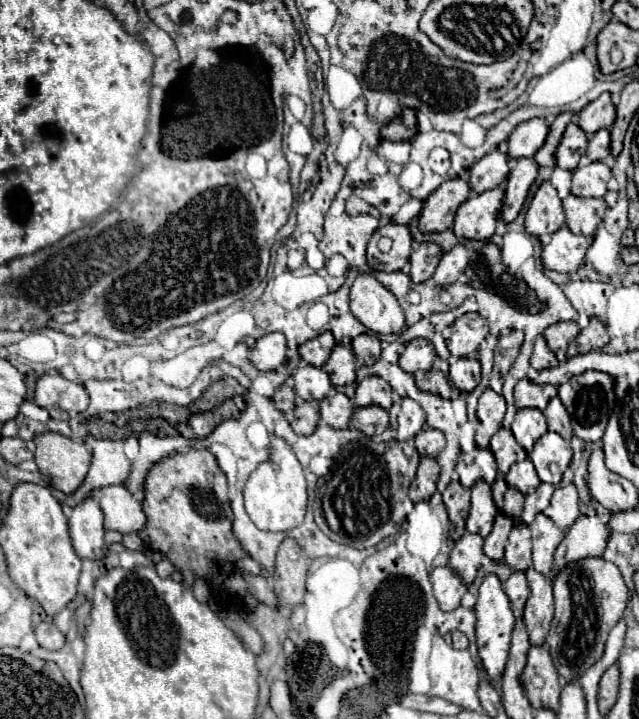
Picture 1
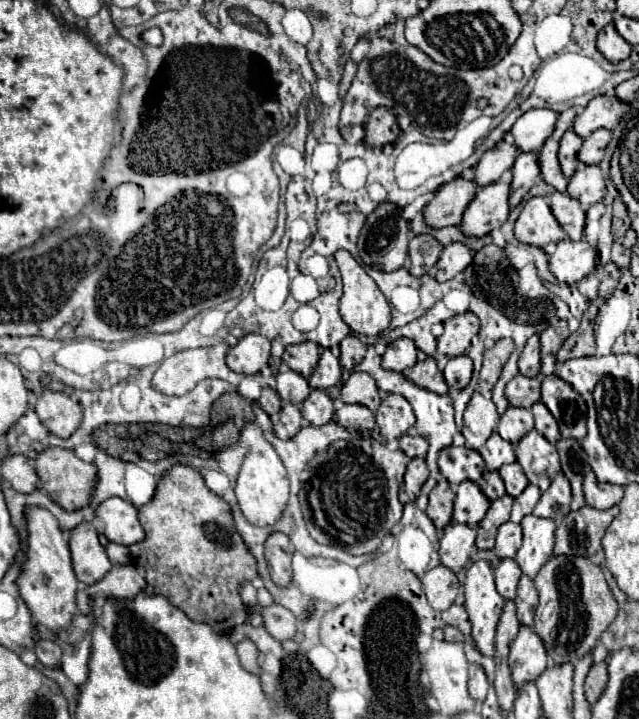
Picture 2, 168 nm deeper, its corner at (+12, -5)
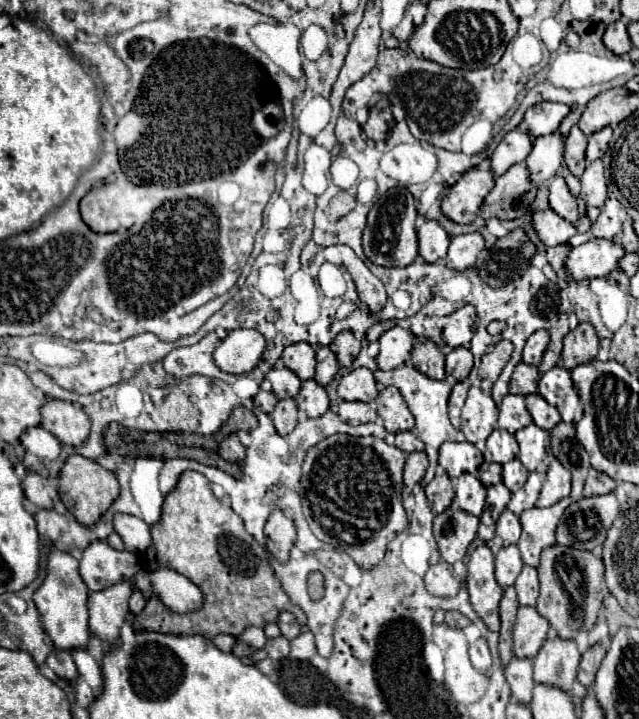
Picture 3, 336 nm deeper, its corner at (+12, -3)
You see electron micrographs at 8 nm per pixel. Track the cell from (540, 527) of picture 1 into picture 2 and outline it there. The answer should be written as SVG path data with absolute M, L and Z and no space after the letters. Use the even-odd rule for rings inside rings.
M524 516L520 522L524 530L524 544L516 554L516 562L528 578L534 578L554 550L554 522L548 518Z

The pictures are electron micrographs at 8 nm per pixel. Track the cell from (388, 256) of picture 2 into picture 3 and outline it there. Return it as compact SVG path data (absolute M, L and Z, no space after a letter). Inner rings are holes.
M398 186L390 188L378 198L372 206L364 230L364 252L366 256L380 266L408 266L418 256L418 236L416 236L416 200L414 196Z

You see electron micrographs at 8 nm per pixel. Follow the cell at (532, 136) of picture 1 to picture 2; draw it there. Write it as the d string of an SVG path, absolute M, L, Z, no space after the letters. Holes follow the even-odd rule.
M528 110L516 120L510 134L514 136L514 144L520 152L538 152L546 138L552 134L554 124L556 114L552 110Z

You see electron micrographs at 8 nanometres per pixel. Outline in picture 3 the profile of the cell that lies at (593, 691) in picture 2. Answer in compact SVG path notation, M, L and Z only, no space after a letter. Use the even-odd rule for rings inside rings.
M594 644L592 648L588 648L584 654L582 654L582 660L580 660L580 666L578 666L578 682L586 688L592 686L594 678L596 678L596 672L600 668L600 660L604 658L604 646L602 644Z

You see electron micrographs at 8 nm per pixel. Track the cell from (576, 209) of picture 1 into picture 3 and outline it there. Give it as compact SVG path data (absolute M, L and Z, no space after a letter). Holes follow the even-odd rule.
M554 176L548 184L550 188L550 208L560 214L566 220L572 220L572 224L578 222L580 214L578 214L578 202L576 196L570 192L570 188L566 186L564 176Z

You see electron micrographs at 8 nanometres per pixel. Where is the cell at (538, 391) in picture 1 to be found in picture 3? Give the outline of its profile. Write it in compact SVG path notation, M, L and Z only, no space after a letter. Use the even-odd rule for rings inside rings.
M518 362L518 366L514 368L514 374L512 374L512 380L510 380L510 392L522 394L522 396L534 394L534 392L538 392L538 380L540 380L540 372L536 366Z

